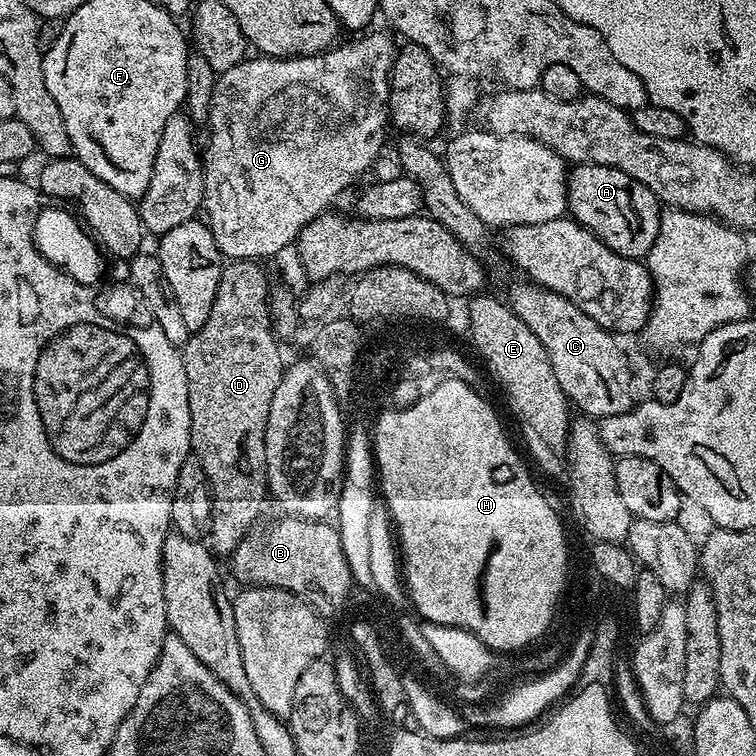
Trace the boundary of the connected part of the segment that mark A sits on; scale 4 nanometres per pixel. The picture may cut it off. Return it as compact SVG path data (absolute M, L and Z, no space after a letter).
M577 164L567 173L567 191L571 219L593 232L610 250L632 260L647 257L658 236L662 205L642 182L614 166Z

